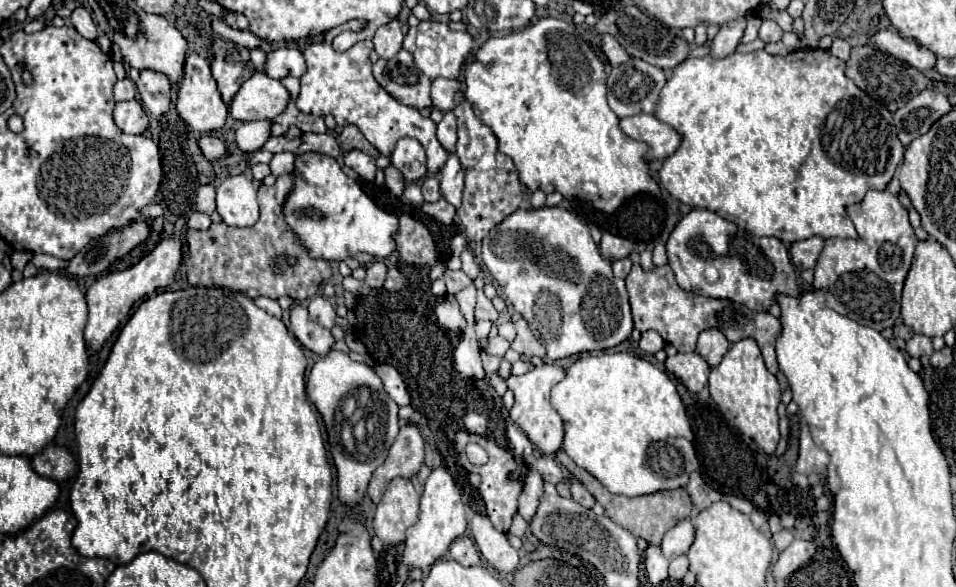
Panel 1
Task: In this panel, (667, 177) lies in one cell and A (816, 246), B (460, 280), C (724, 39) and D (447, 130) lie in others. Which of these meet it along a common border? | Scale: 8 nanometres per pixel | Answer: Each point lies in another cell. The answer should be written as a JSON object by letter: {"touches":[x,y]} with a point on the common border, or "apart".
{"A":{"touches":[808,238]},"B":"apart","C":{"touches":[723,56]},"D":"apart"}

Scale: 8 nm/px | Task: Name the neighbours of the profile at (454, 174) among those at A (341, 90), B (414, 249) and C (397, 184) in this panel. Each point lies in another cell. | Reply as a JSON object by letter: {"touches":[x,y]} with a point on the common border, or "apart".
{"A":{"touches":[443,165]},"B":"apart","C":"apart"}

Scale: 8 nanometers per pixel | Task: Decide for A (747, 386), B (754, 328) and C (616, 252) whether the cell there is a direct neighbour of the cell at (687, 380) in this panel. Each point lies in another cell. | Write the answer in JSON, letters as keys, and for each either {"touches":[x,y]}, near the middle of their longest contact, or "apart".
{"A":{"touches":[708,376]},"B":{"touches":[685,352]},"C":"apart"}

